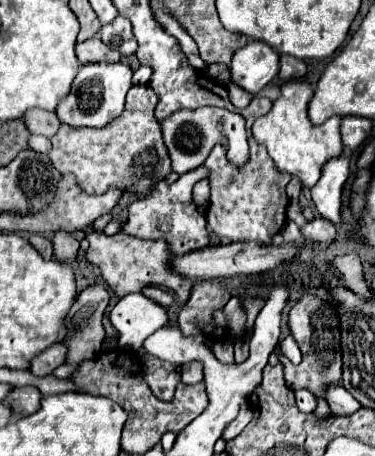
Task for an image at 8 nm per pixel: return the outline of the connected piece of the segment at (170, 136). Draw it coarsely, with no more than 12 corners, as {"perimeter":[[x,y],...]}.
{"perimeter":[[220,107],[162,121],[176,173],[200,167],[220,135],[227,158],[248,161],[246,121]]}

